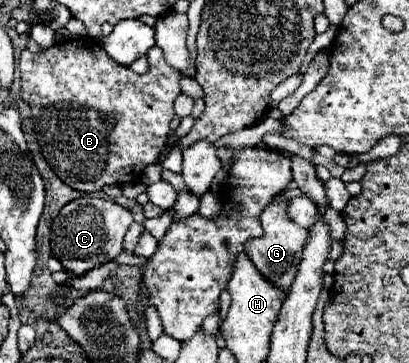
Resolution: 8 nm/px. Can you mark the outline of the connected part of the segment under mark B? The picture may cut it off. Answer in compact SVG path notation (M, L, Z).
M91 37L67 39L41 53L31 53L29 49L21 51L21 97L31 107L37 143L55 175L69 187L83 193L95 193L105 185L135 183L141 179L143 167L159 159L171 133L169 123L175 117L173 101L181 93L181 87L179 71L165 63L159 47L153 47L147 59L151 71L147 75L137 75L129 67L115 63L99 41Z

